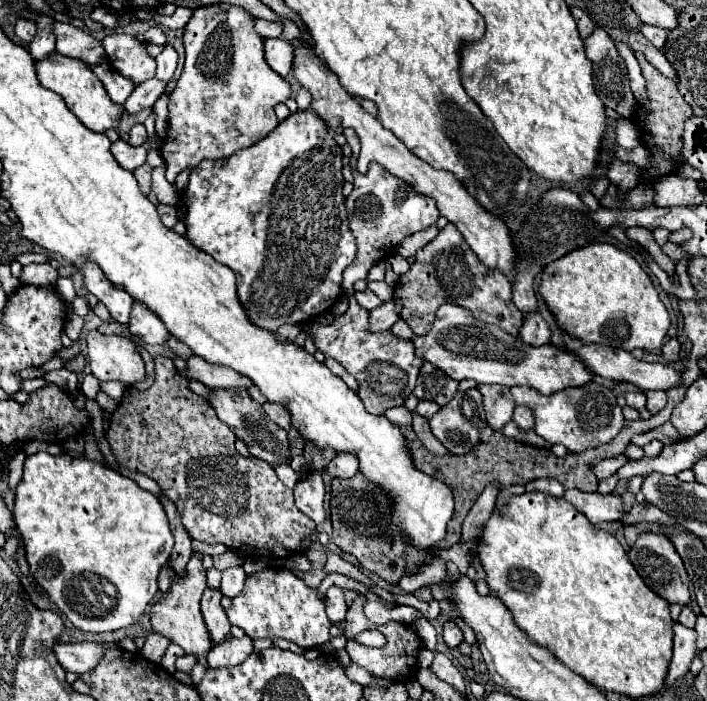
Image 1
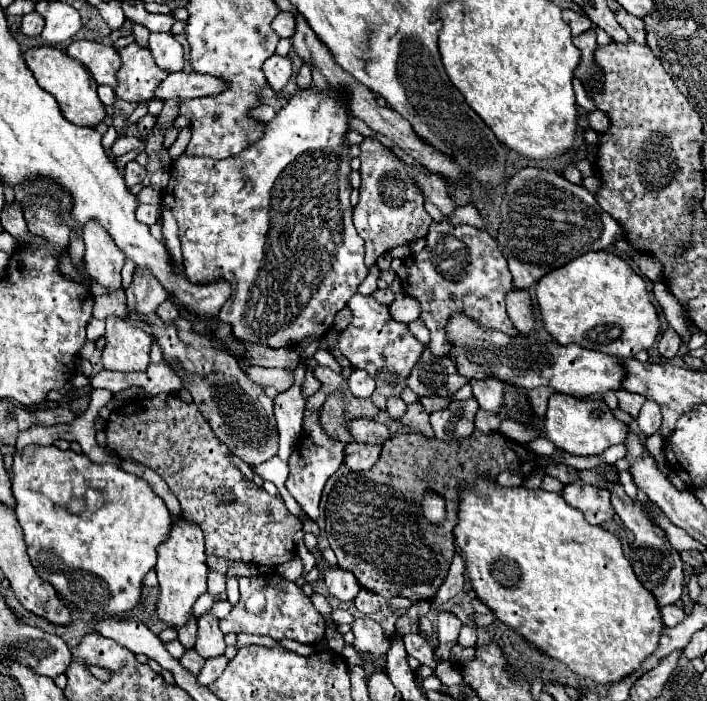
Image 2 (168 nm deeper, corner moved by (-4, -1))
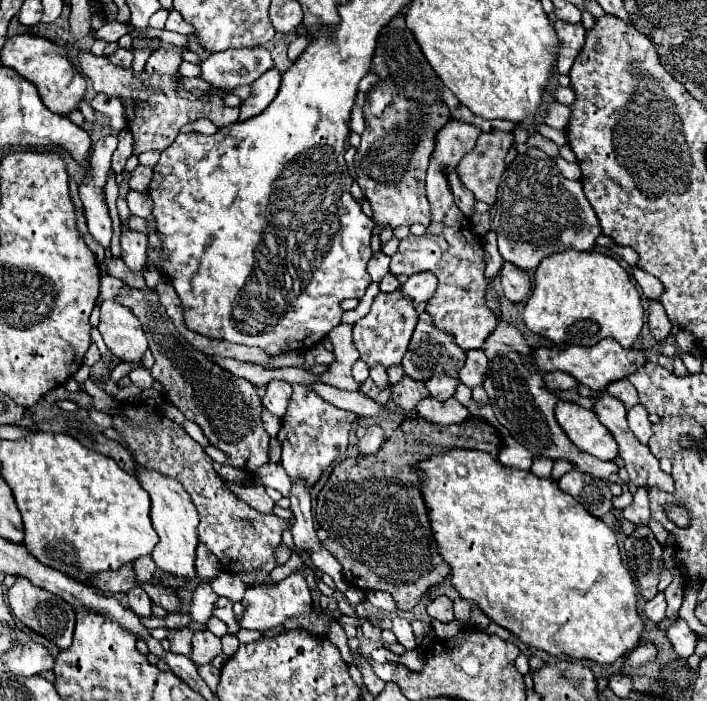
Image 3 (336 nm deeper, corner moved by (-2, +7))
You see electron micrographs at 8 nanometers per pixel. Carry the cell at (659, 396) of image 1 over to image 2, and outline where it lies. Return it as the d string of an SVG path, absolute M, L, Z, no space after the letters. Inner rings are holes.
M647 400L643 404L639 416L637 416L637 424L647 436L655 434L659 430L659 426L661 426L661 406L657 402L649 402Z

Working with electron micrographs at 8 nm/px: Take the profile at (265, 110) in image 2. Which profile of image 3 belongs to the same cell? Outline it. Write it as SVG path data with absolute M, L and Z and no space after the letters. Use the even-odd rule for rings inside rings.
M79 52L79 64L81 64L83 74L91 80L95 92L103 92L107 96L119 98L123 106L127 108L127 126L135 140L133 154L141 154L147 150L161 152L163 148L167 148L167 144L171 144L171 140L175 140L175 136L185 124L197 118L209 118L219 128L235 124L239 120L239 108L225 106L221 96L215 96L215 94L211 96L203 90L179 88L179 80L181 80L179 72L175 76L147 74L145 70L141 74L133 74L131 68L129 70L119 68L111 64L105 56L99 58L89 52Z

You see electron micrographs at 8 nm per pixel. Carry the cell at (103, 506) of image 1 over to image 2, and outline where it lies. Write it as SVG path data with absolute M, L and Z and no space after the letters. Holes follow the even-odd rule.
M27 446L23 450L23 454L15 454L13 456L13 496L15 496L15 514L17 520L23 528L25 534L25 544L27 544L27 552L31 558L33 568L37 570L37 574L55 586L57 594L63 600L69 600L71 604L75 604L81 612L87 612L95 618L111 618L111 616L125 616L127 612L131 612L133 608L137 608L141 604L141 592L143 592L143 578L145 574L155 566L155 558L157 558L157 546L161 542L165 542L169 538L171 526L173 526L173 518L169 516L169 510L165 506L165 502L151 492L149 484L145 484L141 478L127 474L125 470L117 468L115 464L95 464L91 462L85 454L75 454L73 450L59 450L55 446Z

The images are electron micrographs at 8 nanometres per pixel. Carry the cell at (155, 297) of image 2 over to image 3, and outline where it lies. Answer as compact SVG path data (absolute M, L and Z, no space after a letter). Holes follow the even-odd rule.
M123 230L121 232L121 258L131 270L145 272L147 264L147 234L137 230Z

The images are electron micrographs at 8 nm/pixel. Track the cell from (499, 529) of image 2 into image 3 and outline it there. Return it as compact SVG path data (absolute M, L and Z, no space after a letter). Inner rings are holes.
M467 448L433 454L413 468L421 480L421 494L439 556L451 566L453 588L461 598L477 604L491 622L551 656L585 658L597 664L615 662L639 642L643 622L637 614L637 590L621 562L613 530L559 490L555 480L507 468L491 454Z

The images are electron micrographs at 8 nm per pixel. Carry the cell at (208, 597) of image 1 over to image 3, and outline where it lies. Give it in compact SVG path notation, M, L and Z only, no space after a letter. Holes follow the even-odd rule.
M203 630L203 632L197 632L193 636L193 642L191 642L191 660L195 666L205 666L209 664L217 654L221 654L221 640L211 634L209 630Z

